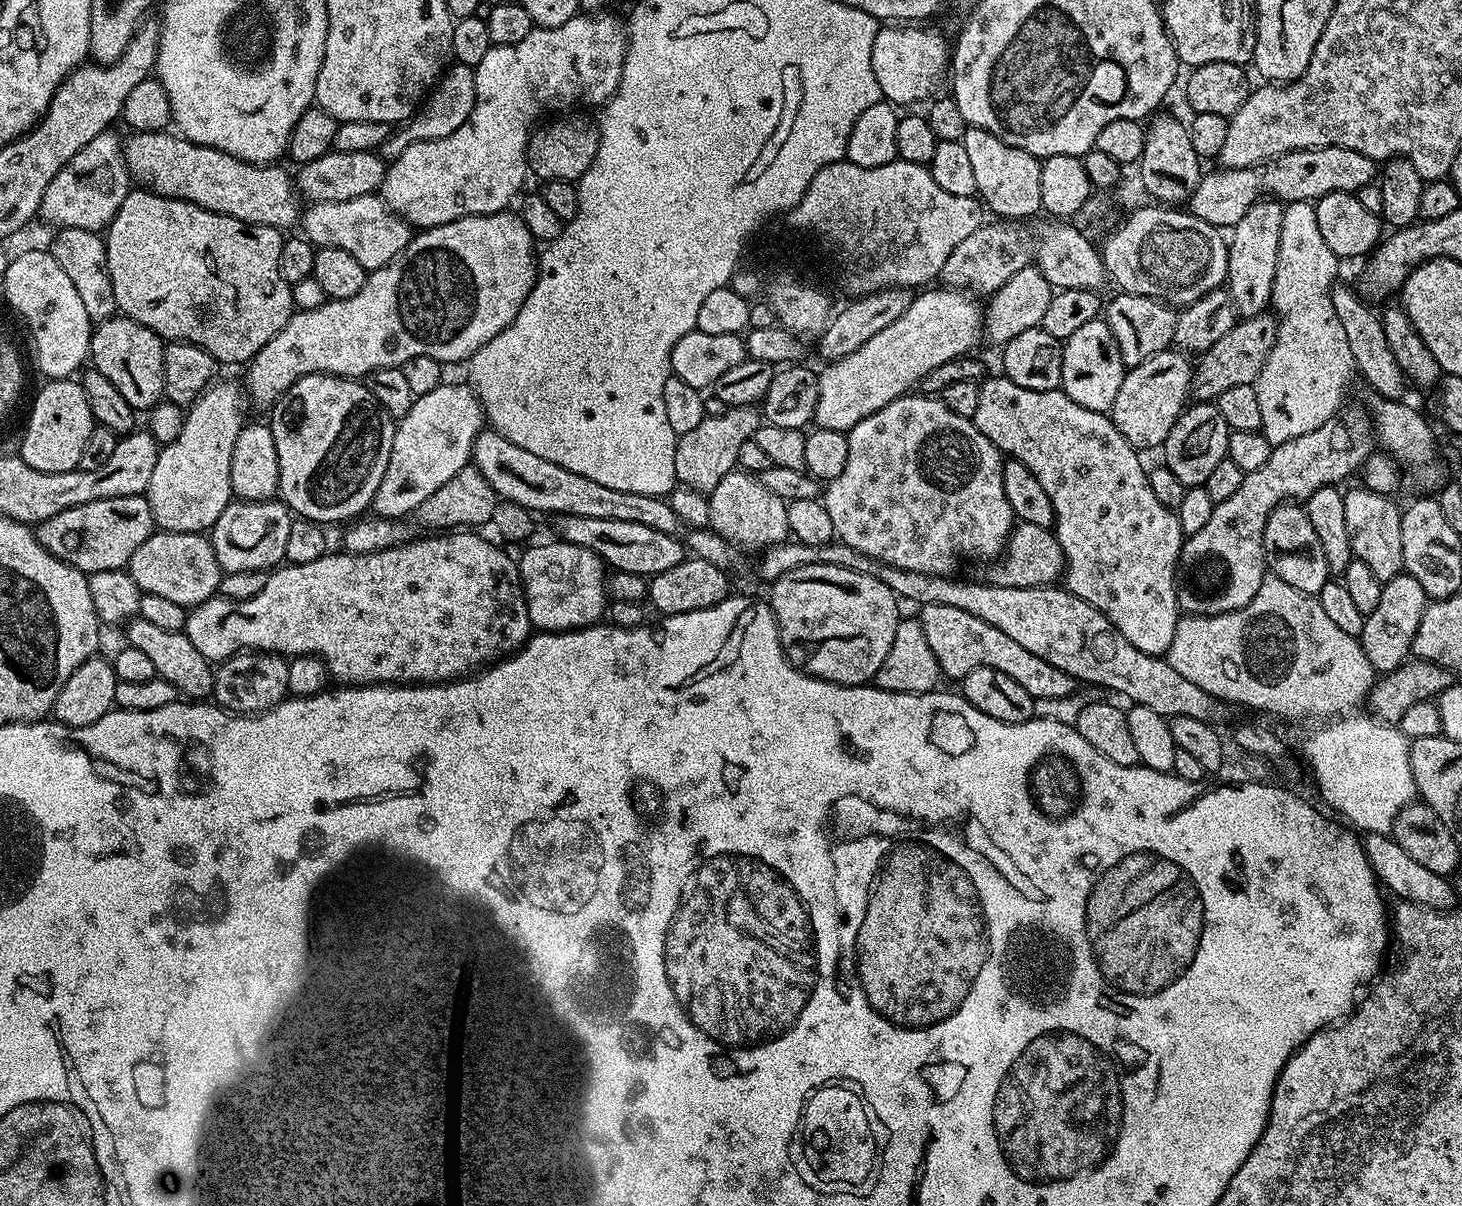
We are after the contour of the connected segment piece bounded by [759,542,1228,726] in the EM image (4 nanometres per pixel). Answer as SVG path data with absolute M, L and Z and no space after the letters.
M795 542L772 544L759 556L760 576L765 582L777 580L790 570L811 564L842 566L858 574L870 574L881 580L901 601L913 600L916 606L958 606L958 610L966 610L966 614L974 614L974 618L990 622L994 630L1002 630L1002 634L1018 642L1018 646L1030 650L1030 654L1042 658L1042 662L1050 662L1050 666L1070 674L1081 685L1097 684L1100 688L1121 692L1128 702L1150 706L1150 710L1169 718L1198 718L1198 722L1220 726L1228 716L1224 709L1227 707L1221 701L1202 690L1202 686L1186 682L1186 678L1182 678L1182 674L1178 674L1167 659L1146 654L1138 650L1138 646L1130 646L1130 642L1122 638L1120 631L1097 608L1075 596L1067 587L1011 588L987 582L971 584L968 580L952 580L956 578L949 575L931 576L918 570L895 568L839 542L826 546L806 546Z

